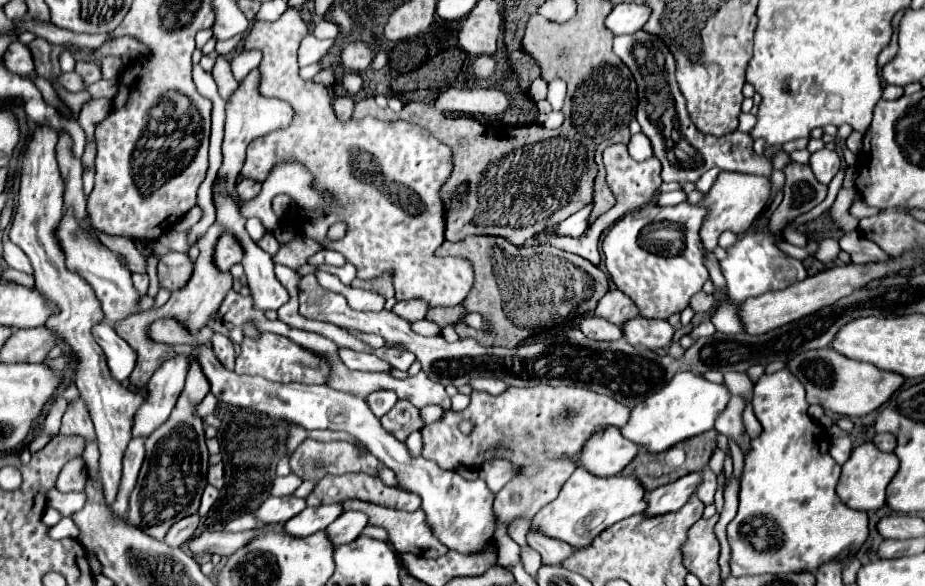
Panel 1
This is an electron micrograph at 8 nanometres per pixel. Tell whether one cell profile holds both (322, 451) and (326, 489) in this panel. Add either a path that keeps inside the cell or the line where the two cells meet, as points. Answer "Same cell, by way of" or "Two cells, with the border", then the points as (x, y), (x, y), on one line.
Two cells, with the border (316, 483), (328, 475), (342, 476), (350, 473), (363, 473), (369, 476), (378, 476), (378, 479), (383, 480), (387, 486), (398, 487)

